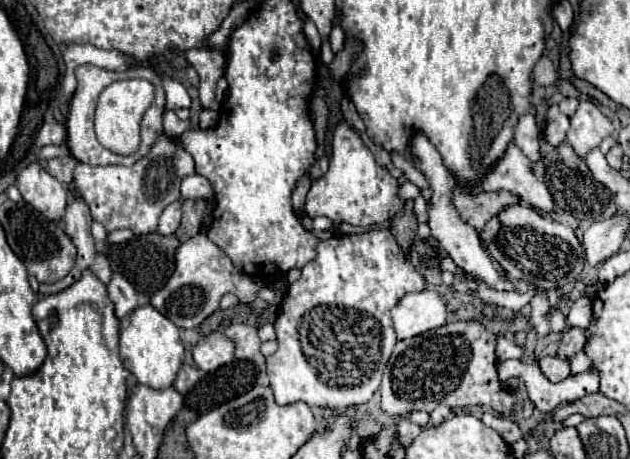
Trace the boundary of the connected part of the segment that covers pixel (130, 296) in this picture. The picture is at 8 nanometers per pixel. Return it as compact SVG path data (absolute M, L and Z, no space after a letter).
M115 274L107 286L109 298L115 306L115 316L119 320L123 320L125 316L131 314L131 310L135 310L137 306L137 292L133 290L133 286L119 274Z

